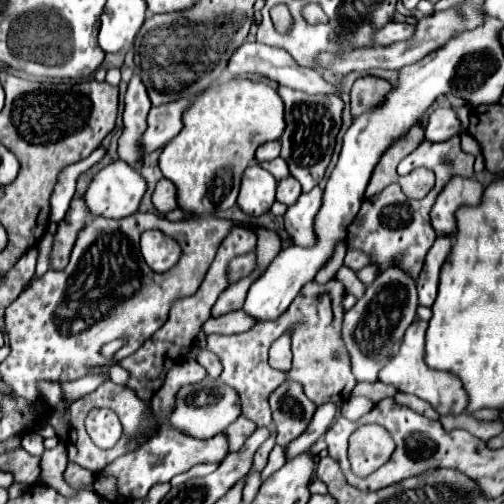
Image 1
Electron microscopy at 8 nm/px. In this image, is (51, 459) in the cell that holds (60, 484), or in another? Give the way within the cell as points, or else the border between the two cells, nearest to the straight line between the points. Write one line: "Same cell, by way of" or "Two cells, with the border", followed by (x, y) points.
Same cell, by way of (55, 472)

